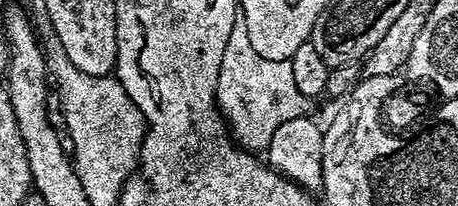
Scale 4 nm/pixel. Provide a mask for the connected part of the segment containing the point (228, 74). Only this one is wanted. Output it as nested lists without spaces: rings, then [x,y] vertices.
[[[236,19],[233,31],[229,31],[225,55],[221,55],[215,99],[236,146],[247,151],[267,150],[273,139],[273,131],[277,131],[281,123],[289,123],[289,119],[297,119],[305,113],[305,99],[297,91],[297,83],[293,83],[291,62],[261,59],[261,55],[257,55],[249,43],[249,31],[242,19]]]

